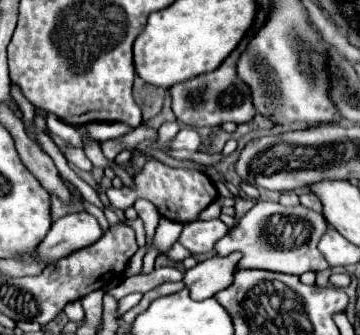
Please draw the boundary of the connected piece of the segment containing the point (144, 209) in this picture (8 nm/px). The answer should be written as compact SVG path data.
M139 198L133 206L135 206L139 218L145 222L145 230L147 230L147 244L151 244L151 238L153 238L153 234L155 234L155 228L157 228L157 224L159 224L159 218L161 218L161 216L159 216L157 208L155 208L149 200Z

